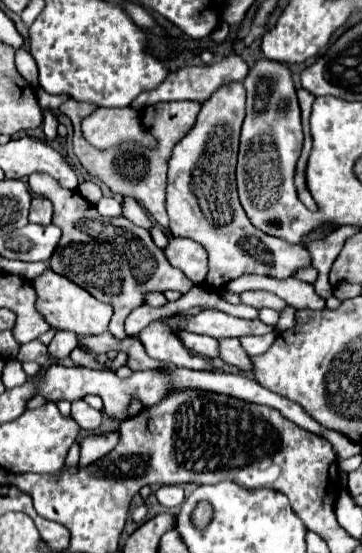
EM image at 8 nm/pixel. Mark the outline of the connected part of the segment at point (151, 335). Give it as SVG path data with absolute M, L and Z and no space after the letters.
M172 316L166 318L158 318L154 322L150 322L146 328L140 330L138 338L144 344L146 352L156 358L156 360L164 360L170 362L178 368L192 368L192 370L212 370L212 366L206 360L198 356L198 354L190 354L184 346L182 340L178 338L178 330L182 330L180 326L170 326L168 320Z

